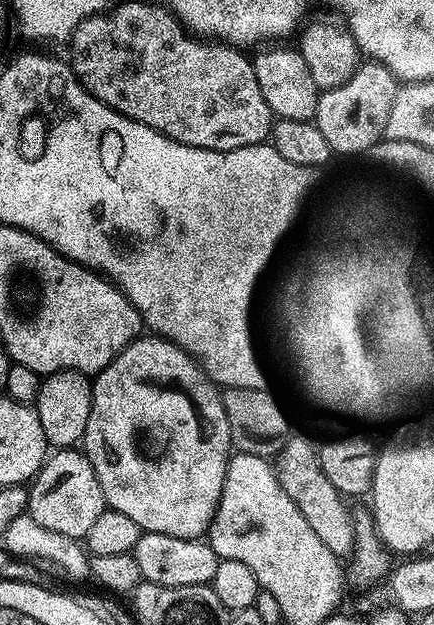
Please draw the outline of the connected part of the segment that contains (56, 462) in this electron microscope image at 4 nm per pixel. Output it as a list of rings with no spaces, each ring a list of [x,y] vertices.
[[[59,449],[48,454],[42,469],[30,480],[27,511],[37,525],[45,525],[45,529],[53,529],[53,533],[65,533],[65,537],[86,540],[89,528],[106,507],[97,473],[93,473],[93,465],[82,450]]]

